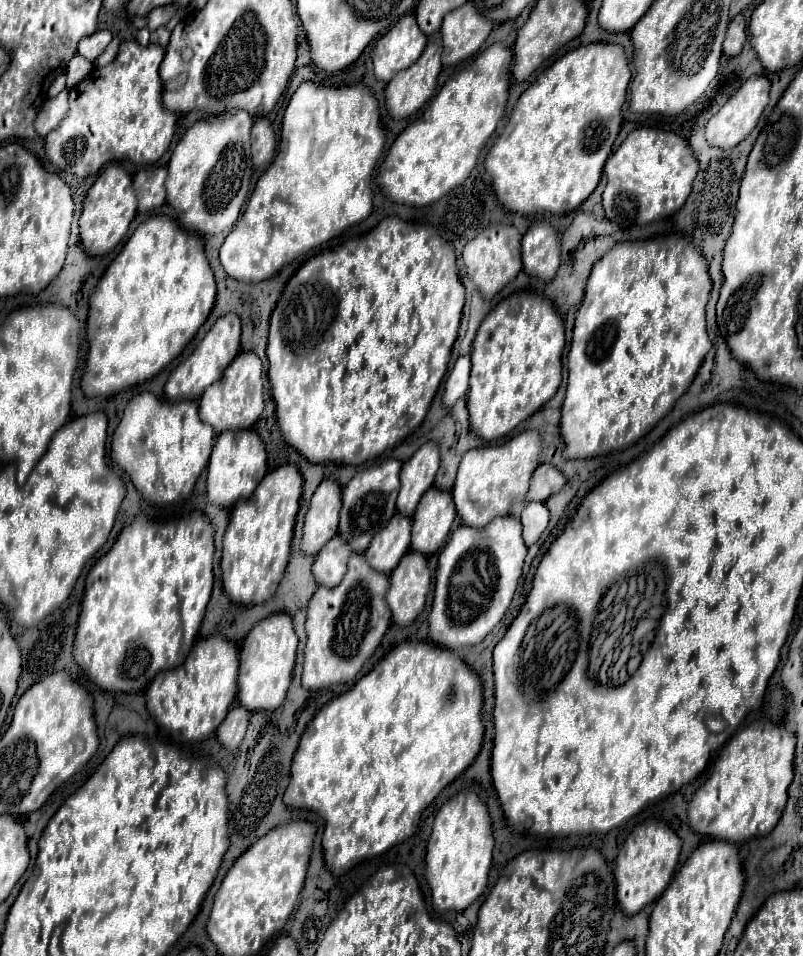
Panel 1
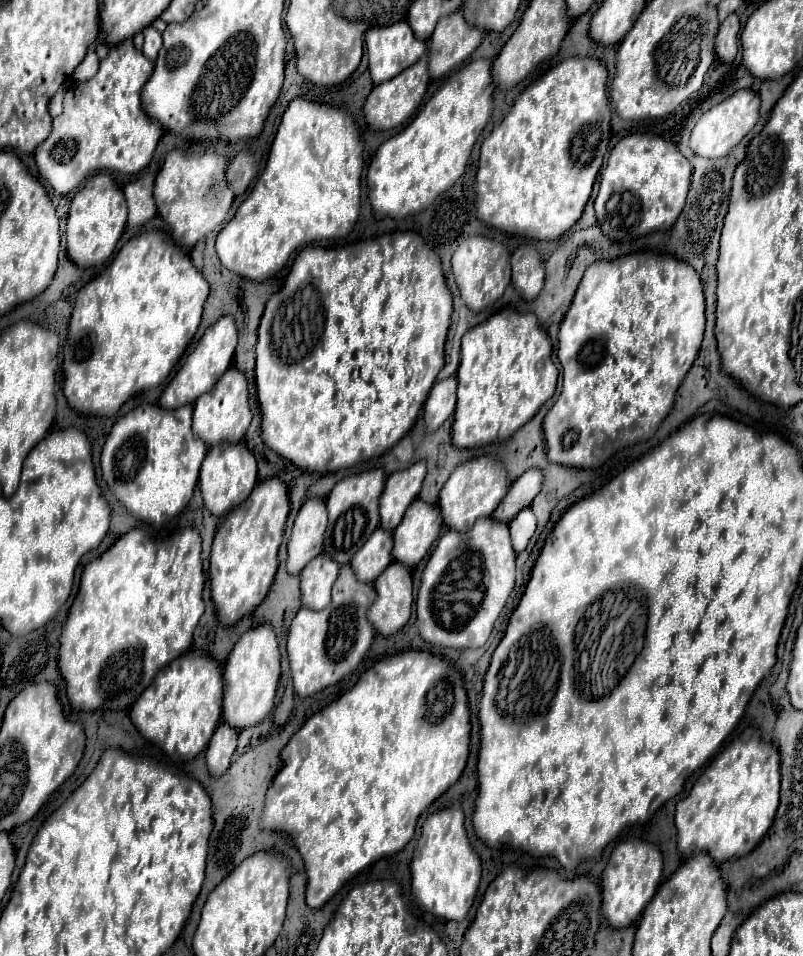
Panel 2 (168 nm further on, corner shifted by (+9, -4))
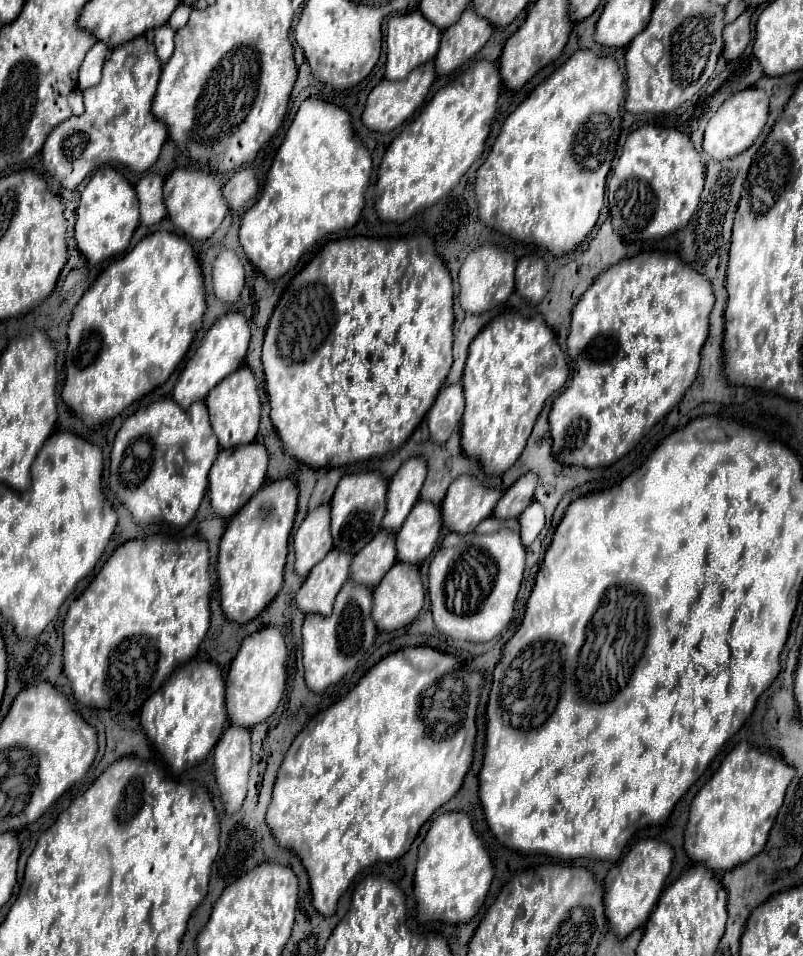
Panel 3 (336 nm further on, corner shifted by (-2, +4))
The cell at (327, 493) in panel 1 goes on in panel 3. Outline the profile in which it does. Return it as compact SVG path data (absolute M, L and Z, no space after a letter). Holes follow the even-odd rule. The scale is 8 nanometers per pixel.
M323 504L307 514L293 540L295 546L295 574L307 576L311 568L325 558L333 548L329 532L329 504Z

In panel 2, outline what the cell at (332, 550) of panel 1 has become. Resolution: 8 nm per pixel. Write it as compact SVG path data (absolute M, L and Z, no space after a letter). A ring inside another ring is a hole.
M320 554L308 562L308 566L300 572L300 590L302 604L314 610L322 610L330 604L330 590L336 582L340 566L328 556Z

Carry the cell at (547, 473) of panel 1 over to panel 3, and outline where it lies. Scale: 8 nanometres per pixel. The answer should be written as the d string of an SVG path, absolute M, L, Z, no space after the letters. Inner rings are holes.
M527 472L521 476L503 496L501 502L497 502L493 516L499 520L505 518L517 518L531 502L533 502L533 490L537 484L537 476L533 472Z

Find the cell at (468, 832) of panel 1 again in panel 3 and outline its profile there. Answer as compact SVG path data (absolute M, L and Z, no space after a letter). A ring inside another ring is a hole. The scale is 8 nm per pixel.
M447 812L437 816L419 846L419 860L413 880L413 892L417 902L415 920L421 924L469 922L483 906L491 880L491 858L477 834L473 832L471 818L463 812Z

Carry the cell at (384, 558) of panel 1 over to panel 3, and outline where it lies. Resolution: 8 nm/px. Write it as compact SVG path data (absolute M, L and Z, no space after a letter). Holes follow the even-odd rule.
M381 530L365 548L361 548L351 564L349 580L361 586L377 586L389 568L397 562L395 534Z

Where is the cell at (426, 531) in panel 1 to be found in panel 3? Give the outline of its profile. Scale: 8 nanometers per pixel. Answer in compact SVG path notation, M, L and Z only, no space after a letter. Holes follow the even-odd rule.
M419 500L397 532L397 560L407 564L423 562L435 548L441 532L441 510Z

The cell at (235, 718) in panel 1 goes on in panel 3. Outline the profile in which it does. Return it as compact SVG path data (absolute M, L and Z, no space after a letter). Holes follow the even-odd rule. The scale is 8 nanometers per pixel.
M229 726L215 746L215 780L227 814L235 814L247 796L251 770L251 734L247 728Z

